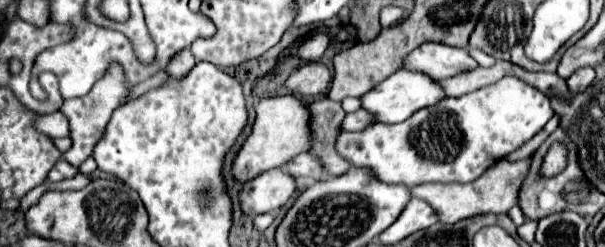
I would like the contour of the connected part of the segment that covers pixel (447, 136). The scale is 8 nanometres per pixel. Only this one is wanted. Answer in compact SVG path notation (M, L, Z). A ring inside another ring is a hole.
M508 76L488 88L480 88L460 98L446 98L436 106L414 112L412 118L398 124L372 124L360 132L344 132L338 138L340 156L348 158L358 168L372 168L374 174L390 184L418 186L424 182L474 182L492 164L518 150L524 142L534 138L546 122L554 116L550 100L536 88Z

